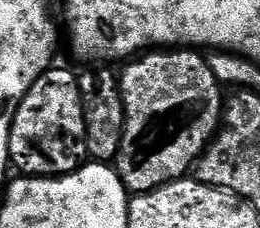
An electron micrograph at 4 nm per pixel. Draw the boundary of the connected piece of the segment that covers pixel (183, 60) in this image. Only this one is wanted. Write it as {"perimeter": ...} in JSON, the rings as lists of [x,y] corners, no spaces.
{"perimeter":[[[188,48],[149,50],[122,68],[125,133],[115,161],[121,181],[130,193],[140,194],[184,180],[221,131],[226,102],[222,84],[211,74],[208,59]]]}

